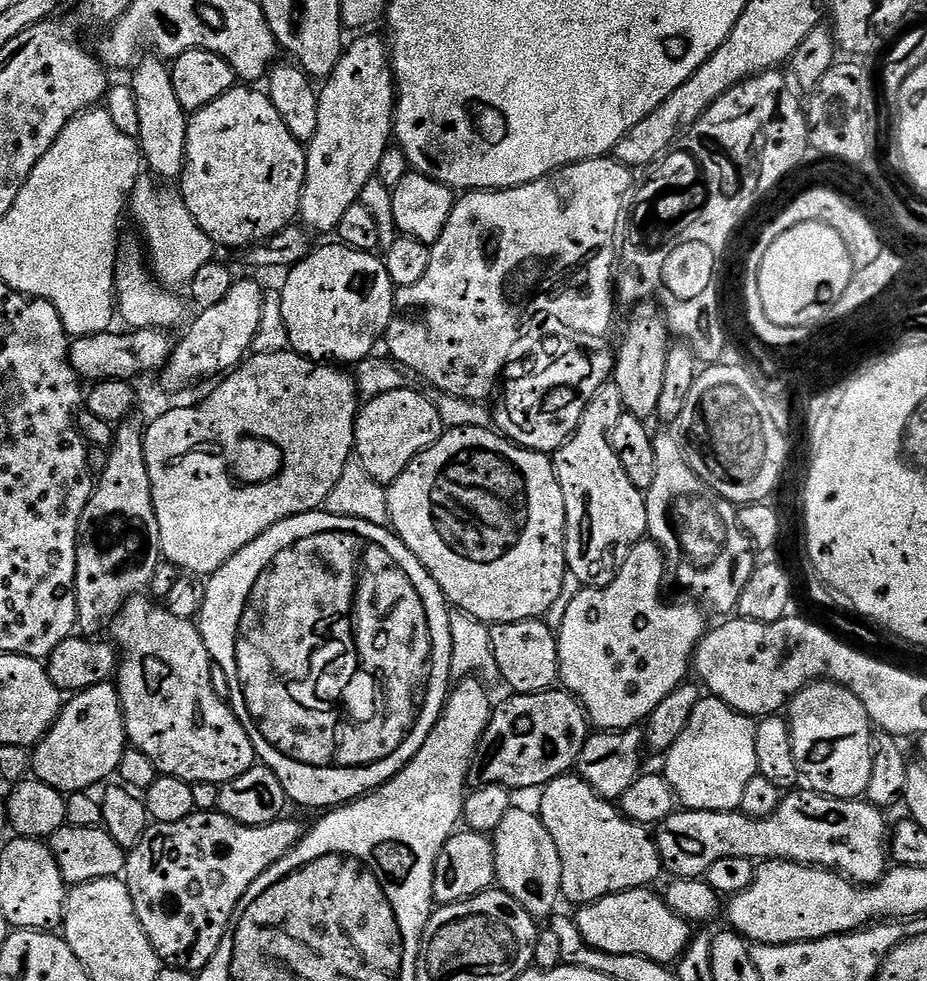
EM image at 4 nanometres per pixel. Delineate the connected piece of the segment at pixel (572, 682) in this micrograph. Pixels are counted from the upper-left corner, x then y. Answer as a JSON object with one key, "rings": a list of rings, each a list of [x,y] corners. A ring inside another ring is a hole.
{"rings":[[[645,538],[632,547],[614,582],[605,588],[585,587],[566,610],[566,619],[562,621],[556,637],[560,663],[558,680],[570,695],[580,701],[589,721],[597,729],[623,730],[643,725],[649,714],[678,685],[689,679],[696,647],[706,631],[706,612],[692,602],[663,604],[660,601],[663,584],[666,584],[664,551],[655,540]]]}

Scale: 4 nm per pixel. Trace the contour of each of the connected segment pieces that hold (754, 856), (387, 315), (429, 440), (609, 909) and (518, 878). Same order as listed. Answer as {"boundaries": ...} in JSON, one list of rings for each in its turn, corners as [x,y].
{"boundaries":[[[[792,790],[781,799],[780,805],[774,810],[772,816],[766,818],[758,818],[755,820],[753,816],[747,816],[742,811],[735,812],[693,812],[691,810],[677,810],[672,813],[670,818],[666,818],[655,829],[654,839],[656,848],[660,851],[660,862],[665,869],[672,871],[673,877],[679,878],[682,876],[703,877],[706,870],[710,870],[710,866],[714,866],[714,862],[718,862],[718,858],[750,858],[754,862],[763,862],[765,860],[793,860],[796,864],[810,864],[813,868],[827,868],[831,871],[840,873],[841,876],[848,877],[853,884],[861,886],[871,886],[877,880],[884,877],[884,873],[890,868],[890,820],[888,820],[883,811],[869,804],[867,799],[857,798],[854,800],[839,800],[833,796],[824,796],[821,792],[813,792],[811,790]]],[[[333,242],[325,248],[313,247],[308,253],[308,257],[302,262],[298,262],[294,267],[287,269],[284,285],[278,288],[280,301],[282,302],[282,322],[286,322],[286,334],[288,335],[288,348],[297,352],[299,356],[305,356],[306,359],[315,362],[320,366],[355,366],[362,360],[368,359],[377,351],[376,343],[385,339],[390,322],[394,319],[396,307],[396,288],[393,285],[390,274],[386,270],[383,259],[379,255],[371,252],[363,252],[357,248],[349,248],[347,244]]],[[[409,386],[390,390],[390,394],[373,396],[368,404],[359,409],[356,414],[356,446],[355,459],[374,478],[374,482],[390,485],[410,466],[410,462],[419,452],[425,452],[446,429],[438,410],[432,405],[427,395],[415,392],[415,387]]],[[[651,887],[632,888],[583,905],[574,919],[584,941],[606,954],[634,954],[659,964],[675,965],[690,939],[690,925],[670,910],[663,895],[655,896],[652,891]]],[[[513,806],[506,818],[498,822],[491,841],[499,891],[510,894],[533,920],[547,921],[557,911],[556,903],[562,900],[562,862],[558,858],[558,846],[554,846],[554,838],[550,838],[550,830],[546,830],[535,811]]]]}

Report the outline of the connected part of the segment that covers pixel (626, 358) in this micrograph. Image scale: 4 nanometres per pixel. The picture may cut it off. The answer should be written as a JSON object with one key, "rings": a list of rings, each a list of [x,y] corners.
{"rings":[[[644,302],[641,308],[633,310],[632,321],[624,332],[624,341],[621,342],[620,349],[615,349],[611,374],[611,379],[622,394],[625,413],[645,422],[656,416],[658,401],[662,396],[662,381],[666,378],[666,358],[670,347],[670,333],[665,317],[653,308],[648,302]]]}

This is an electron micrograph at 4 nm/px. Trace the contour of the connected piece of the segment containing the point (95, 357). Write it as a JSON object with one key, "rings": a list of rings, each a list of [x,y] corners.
{"rings":[[[136,328],[125,336],[119,336],[116,330],[100,332],[93,336],[77,336],[68,345],[68,363],[76,371],[77,377],[84,382],[97,380],[126,380],[131,381],[132,376],[140,376],[143,372],[159,373],[164,364],[170,358],[174,347],[174,340],[169,333],[162,328]]]}

